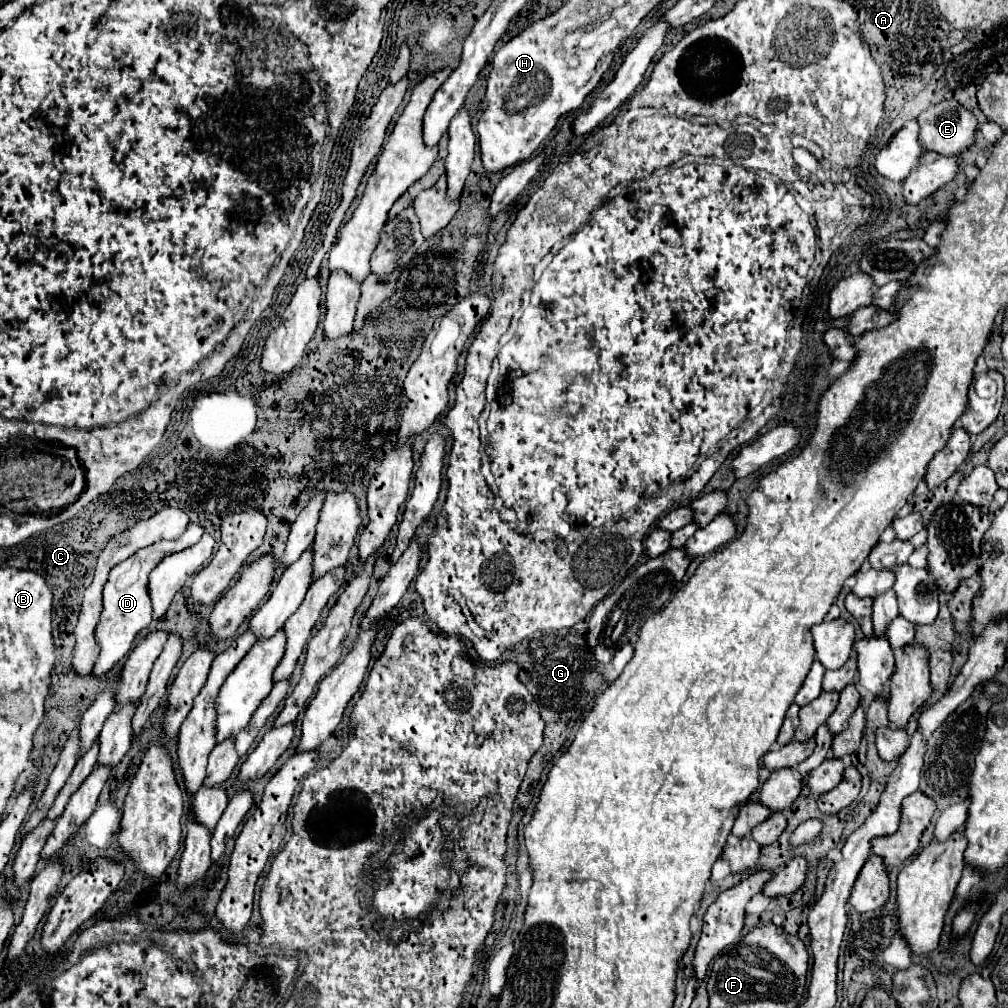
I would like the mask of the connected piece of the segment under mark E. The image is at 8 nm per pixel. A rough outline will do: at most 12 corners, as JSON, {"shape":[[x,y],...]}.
{"shape":[[958,100],[918,116],[928,150],[958,156],[976,142],[978,120]]}

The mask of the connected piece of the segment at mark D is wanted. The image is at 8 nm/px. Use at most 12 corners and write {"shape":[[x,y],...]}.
{"shape":[[204,530],[142,548],[110,570],[94,676],[108,674],[152,622],[148,574]]}

